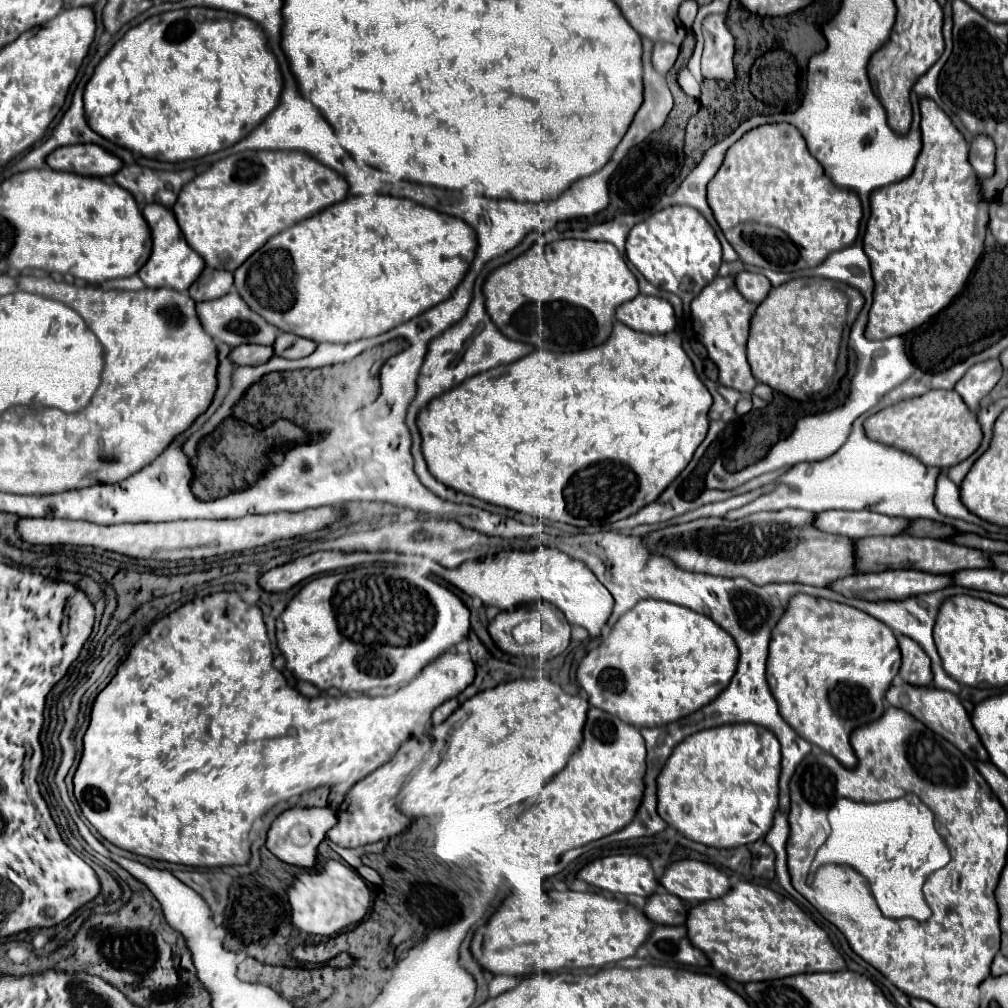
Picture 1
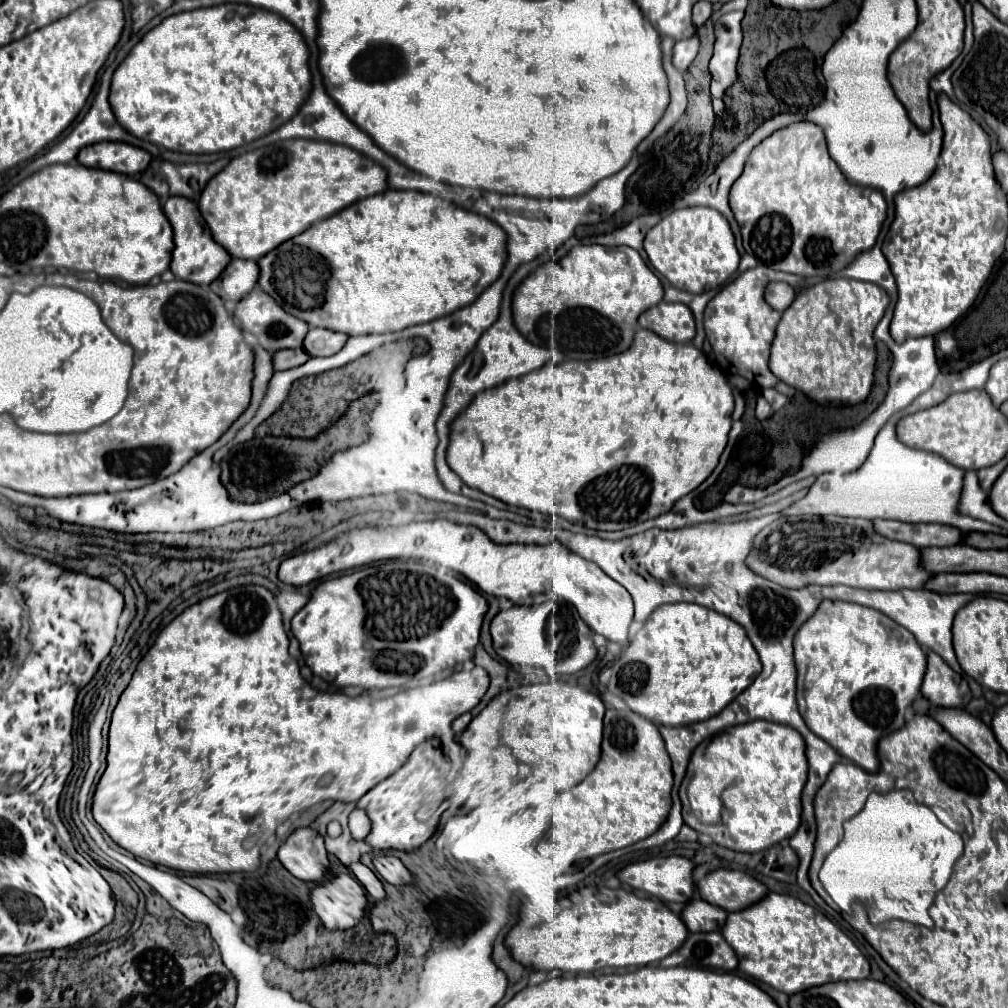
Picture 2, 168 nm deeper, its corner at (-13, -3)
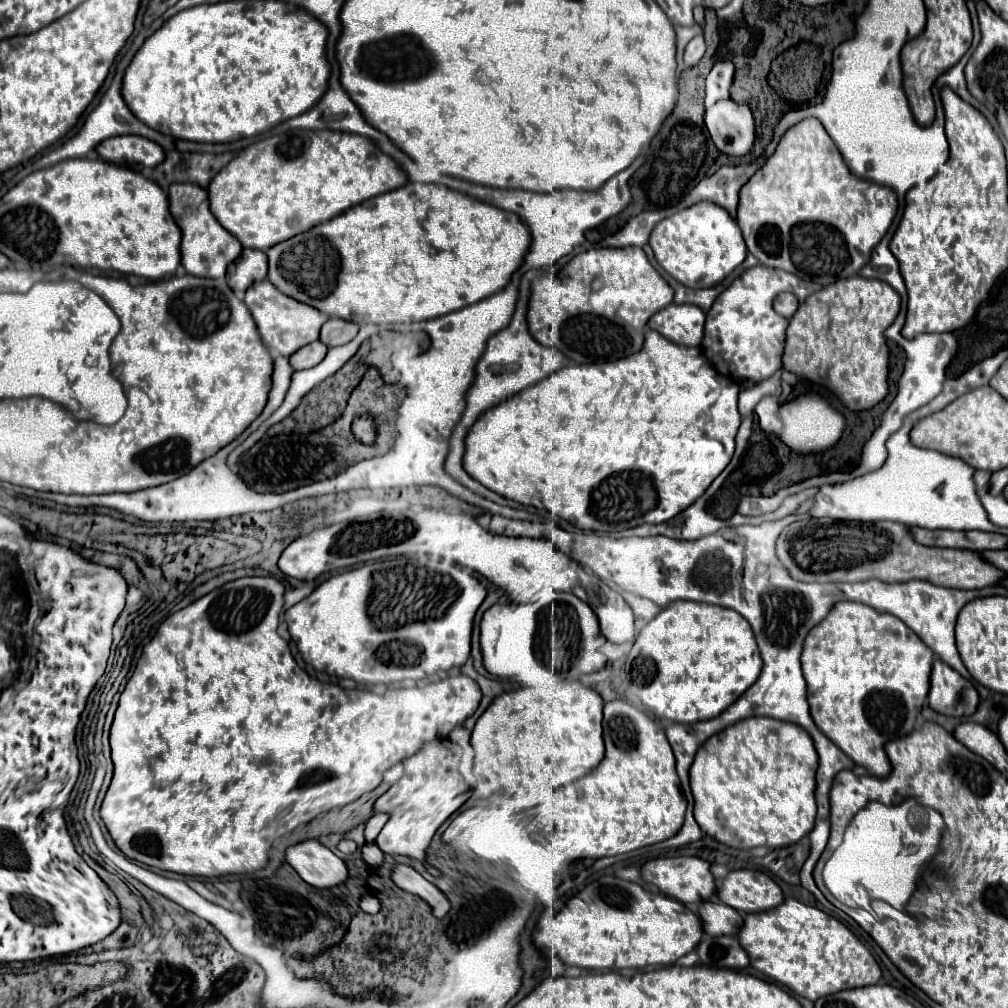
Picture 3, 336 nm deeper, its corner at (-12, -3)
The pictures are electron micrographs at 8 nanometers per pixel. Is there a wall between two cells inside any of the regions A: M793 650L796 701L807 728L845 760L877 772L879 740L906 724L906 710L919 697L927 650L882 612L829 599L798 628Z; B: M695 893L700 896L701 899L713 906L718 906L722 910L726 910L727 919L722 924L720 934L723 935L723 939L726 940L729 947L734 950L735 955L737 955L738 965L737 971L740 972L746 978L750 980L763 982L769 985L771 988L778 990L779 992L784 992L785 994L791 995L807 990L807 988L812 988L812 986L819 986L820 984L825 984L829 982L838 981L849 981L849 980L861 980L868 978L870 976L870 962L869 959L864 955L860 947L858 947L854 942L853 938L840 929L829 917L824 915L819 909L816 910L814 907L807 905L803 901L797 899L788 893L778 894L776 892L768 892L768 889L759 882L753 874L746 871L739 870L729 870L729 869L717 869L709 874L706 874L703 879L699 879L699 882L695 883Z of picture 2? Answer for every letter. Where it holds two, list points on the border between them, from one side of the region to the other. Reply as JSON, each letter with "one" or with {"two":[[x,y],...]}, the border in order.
{"A":"one","B":{"two":[[768,892],[749,906],[728,913]]}}

